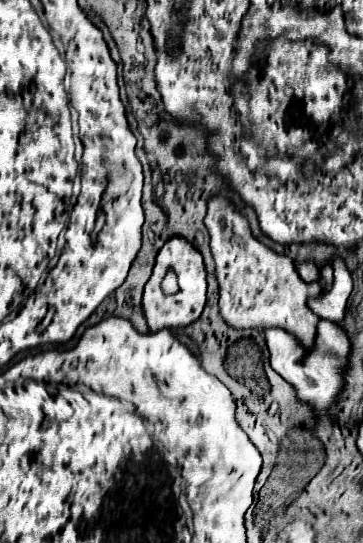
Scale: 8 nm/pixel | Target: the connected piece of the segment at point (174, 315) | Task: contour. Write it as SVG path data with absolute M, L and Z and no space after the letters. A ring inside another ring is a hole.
M182 237L168 239L156 257L154 273L152 273L150 281L146 283L144 299L142 299L142 307L144 307L144 315L146 315L150 331L186 327L200 317L204 305L206 305L206 271L204 271L202 255L194 249L192 243L188 243ZM168 269L172 269L178 279L178 293L174 293L174 295L164 295L164 291L160 287Z

